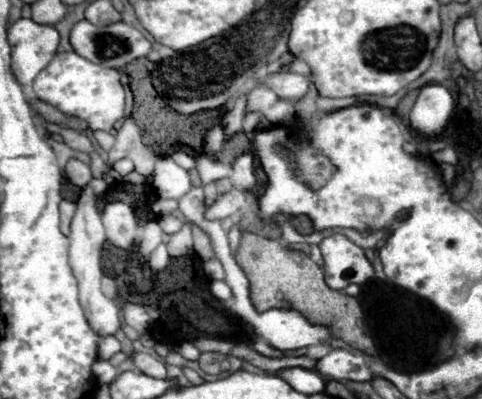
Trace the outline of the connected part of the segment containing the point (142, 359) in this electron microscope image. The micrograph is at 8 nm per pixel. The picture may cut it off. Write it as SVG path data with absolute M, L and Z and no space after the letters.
M134 354L134 364L138 366L140 372L144 372L146 376L152 376L152 378L160 378L160 380L166 380L168 378L168 370L166 370L166 364L150 354Z

